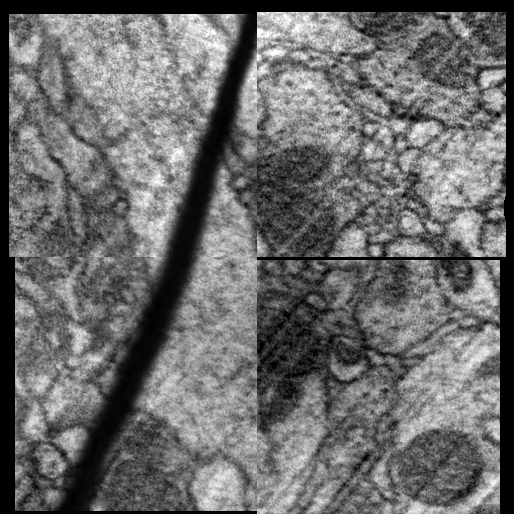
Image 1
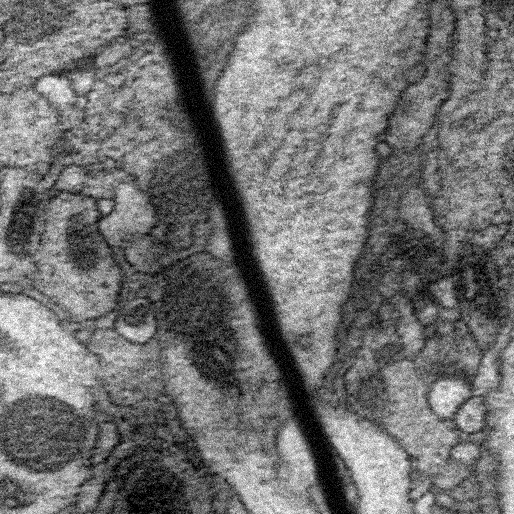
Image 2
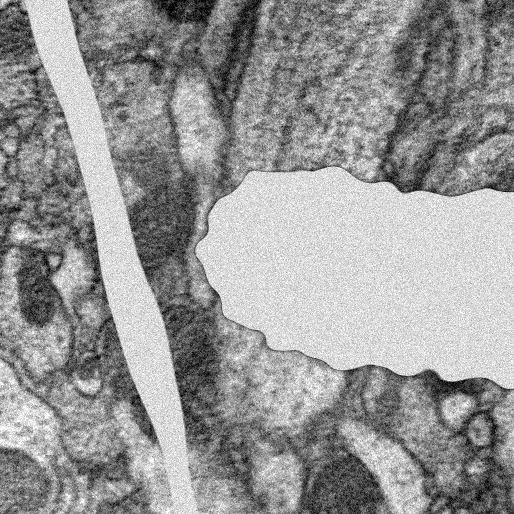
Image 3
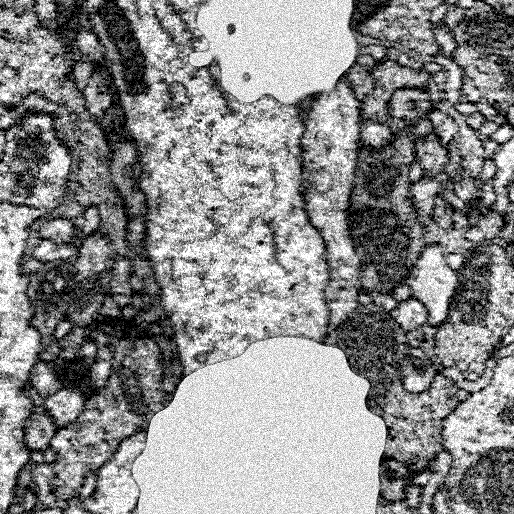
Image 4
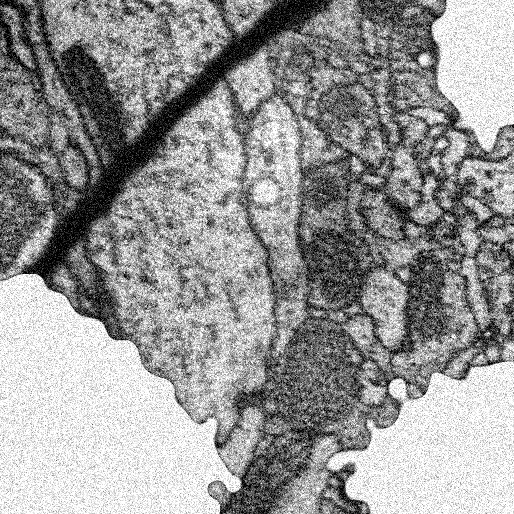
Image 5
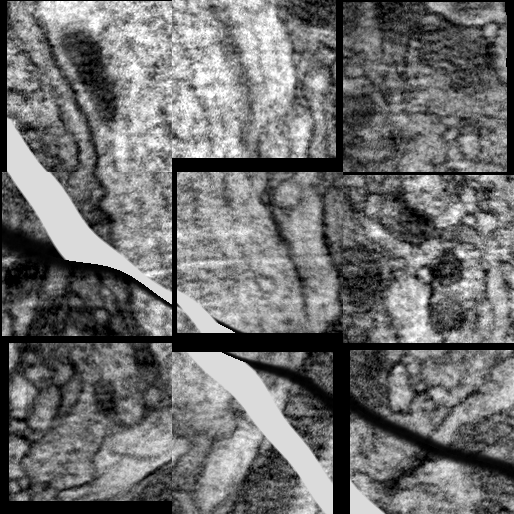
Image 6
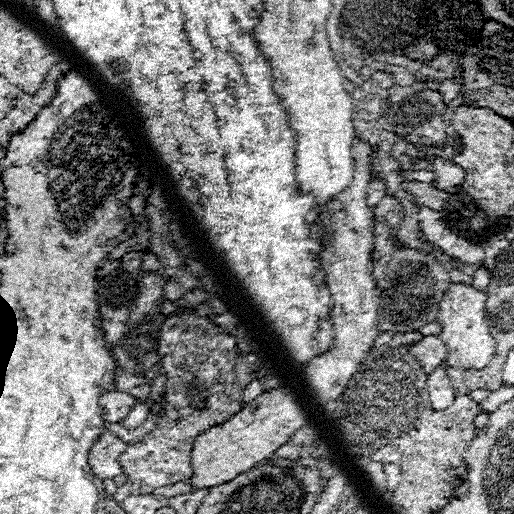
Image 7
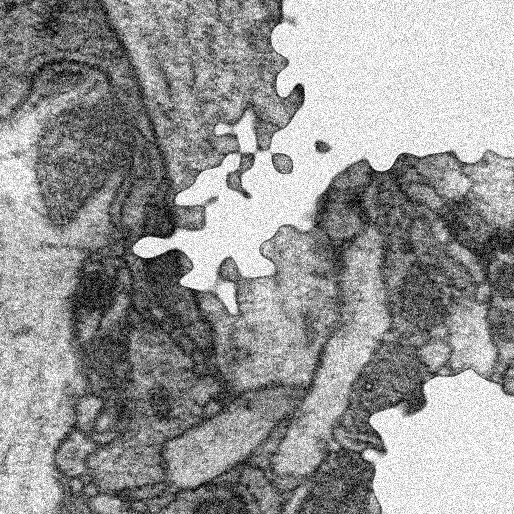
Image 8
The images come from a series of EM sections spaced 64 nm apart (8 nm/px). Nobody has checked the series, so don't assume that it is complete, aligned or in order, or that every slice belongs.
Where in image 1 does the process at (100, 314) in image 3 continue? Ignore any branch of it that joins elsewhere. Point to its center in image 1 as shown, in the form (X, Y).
(340, 285)

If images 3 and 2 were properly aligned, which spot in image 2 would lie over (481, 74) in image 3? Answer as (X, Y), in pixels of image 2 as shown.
(481, 60)

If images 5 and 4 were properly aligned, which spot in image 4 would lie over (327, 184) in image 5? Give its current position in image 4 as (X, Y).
(382, 175)

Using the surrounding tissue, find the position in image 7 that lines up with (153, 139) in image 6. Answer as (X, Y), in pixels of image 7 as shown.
(190, 157)

